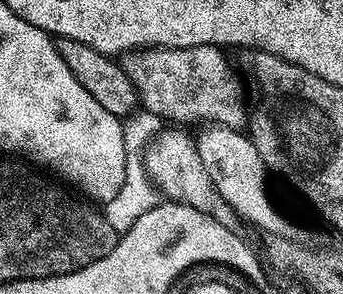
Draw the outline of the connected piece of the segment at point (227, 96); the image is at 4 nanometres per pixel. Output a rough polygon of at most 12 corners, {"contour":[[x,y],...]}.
{"contour":[[151,47],[123,66],[142,108],[241,129],[241,79],[220,47]]}

